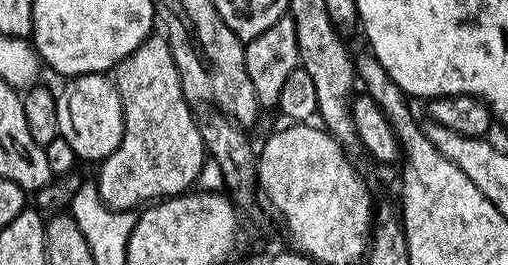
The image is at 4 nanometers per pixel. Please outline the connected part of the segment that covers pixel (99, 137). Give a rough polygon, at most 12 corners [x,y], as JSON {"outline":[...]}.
{"outline":[[106,73],[58,91],[59,137],[99,164],[121,144],[123,105]]}

